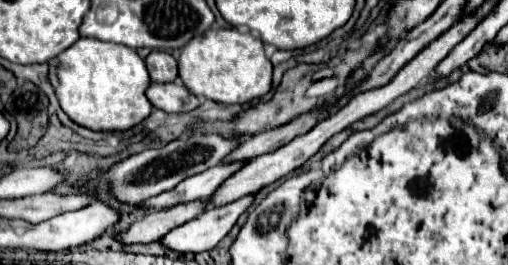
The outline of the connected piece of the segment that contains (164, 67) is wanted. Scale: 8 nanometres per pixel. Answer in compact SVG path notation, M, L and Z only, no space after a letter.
M151 52L147 58L147 68L153 82L175 82L179 76L177 60L167 52Z

